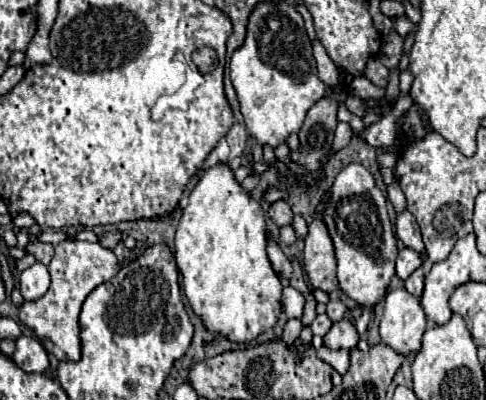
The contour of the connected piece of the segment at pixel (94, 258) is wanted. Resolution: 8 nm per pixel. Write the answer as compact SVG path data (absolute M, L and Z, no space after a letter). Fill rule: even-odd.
M65 240L55 246L55 256L47 266L51 274L49 290L31 302L21 306L19 320L41 340L45 350L61 360L81 360L81 336L79 336L79 312L85 298L105 280L111 280L119 272L117 258L111 250L101 244L81 242L81 240Z

